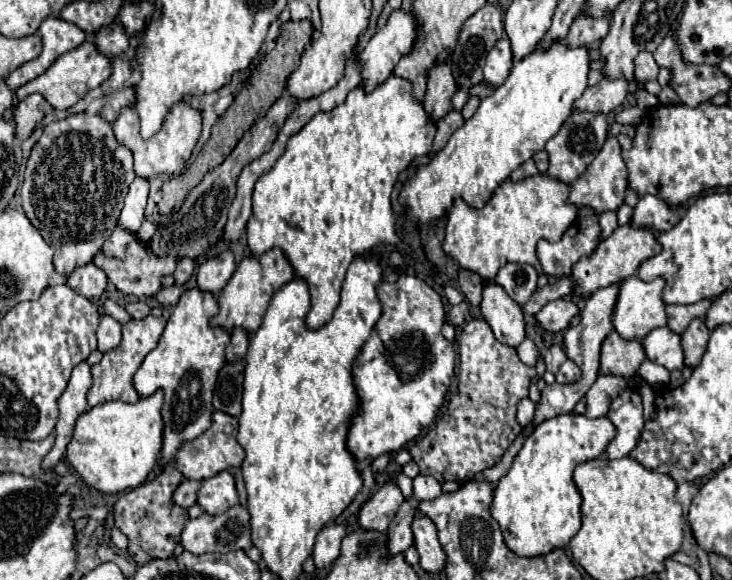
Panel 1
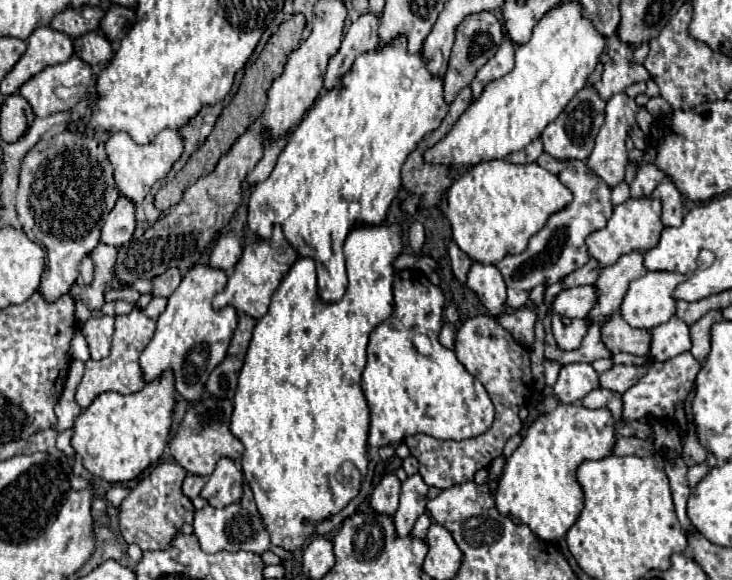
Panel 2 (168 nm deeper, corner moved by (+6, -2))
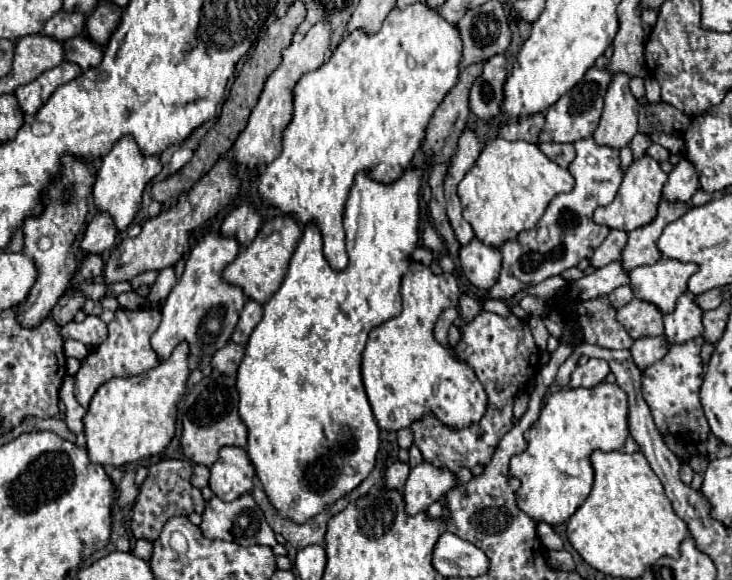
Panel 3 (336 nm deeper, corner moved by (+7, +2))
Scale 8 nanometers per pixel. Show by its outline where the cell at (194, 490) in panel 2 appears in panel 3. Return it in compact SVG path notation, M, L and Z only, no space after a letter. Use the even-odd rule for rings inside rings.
M195 465L193 475L191 475L191 483L193 483L193 487L203 489L209 483L209 469L201 467L201 465Z

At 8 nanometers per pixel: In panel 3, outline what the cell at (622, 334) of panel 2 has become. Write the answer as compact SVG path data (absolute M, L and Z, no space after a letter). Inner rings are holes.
M633 299L625 307L617 309L617 321L633 339L659 337L663 335L663 315L651 303L641 303Z

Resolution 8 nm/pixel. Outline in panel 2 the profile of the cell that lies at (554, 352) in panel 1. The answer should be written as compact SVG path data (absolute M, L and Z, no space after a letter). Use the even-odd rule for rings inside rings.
M592 323L588 327L588 333L586 333L580 349L576 349L576 351L562 351L556 345L554 347L546 345L544 357L546 359L552 359L552 361L558 361L560 365L568 365L568 363L592 363L594 359L610 357L610 351L602 343L602 337L600 337L602 325L604 323Z

